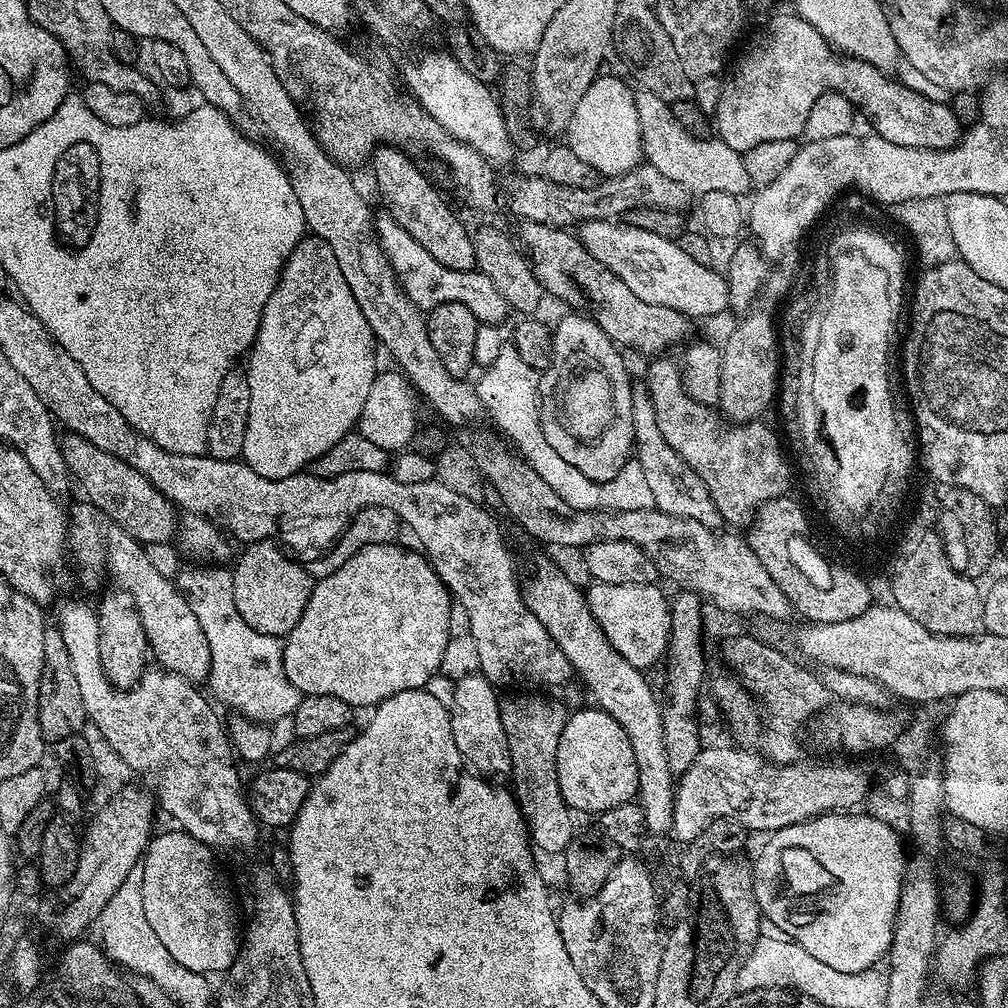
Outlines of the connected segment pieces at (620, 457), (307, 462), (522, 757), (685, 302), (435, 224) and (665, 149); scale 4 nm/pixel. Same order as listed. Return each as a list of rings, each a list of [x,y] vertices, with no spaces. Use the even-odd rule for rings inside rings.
[[[568,316],[560,325],[555,325],[552,334],[552,351],[550,353],[550,363],[543,369],[540,376],[540,425],[542,426],[542,434],[546,434],[546,442],[550,442],[550,447],[558,453],[558,458],[562,458],[562,462],[570,462],[570,466],[574,466],[574,470],[578,470],[582,474],[586,474],[586,478],[597,482],[605,480],[613,480],[620,473],[621,467],[630,459],[630,447],[626,444],[626,426],[628,419],[632,416],[632,389],[634,381],[628,377],[628,368],[624,365],[621,349],[612,343],[612,339],[601,330],[595,319],[582,316]]]
[[[308,234],[294,246],[266,302],[256,339],[247,353],[250,382],[250,418],[247,419],[242,459],[264,478],[282,478],[303,471],[359,425],[362,406],[378,371],[378,341],[362,314],[362,306],[350,294],[334,250],[322,238]]]
[[[508,696],[500,700],[500,717],[502,726],[506,730],[508,749],[512,759],[510,788],[524,816],[524,824],[528,827],[528,839],[539,851],[541,848],[544,852],[556,852],[556,854],[564,853],[574,835],[574,829],[572,829],[574,812],[562,798],[562,790],[558,786],[558,762],[556,761],[558,742],[569,715],[569,709],[564,709],[558,701],[551,700],[548,696]]]
[[[611,220],[586,221],[578,230],[578,239],[585,251],[622,278],[642,302],[670,306],[670,310],[678,310],[689,318],[716,316],[719,312],[729,311],[725,273],[715,272],[715,267],[702,262],[694,262],[694,258],[682,254],[675,240],[658,238],[658,234],[650,234],[650,230],[621,226]]]
[[[384,146],[371,157],[372,172],[376,175],[376,188],[385,200],[386,210],[410,234],[410,238],[420,243],[442,266],[459,272],[471,272],[476,268],[476,255],[472,245],[474,236],[452,213],[440,192],[432,188],[428,176],[408,157],[407,151],[399,147]]]
[[[640,90],[635,93],[635,102],[638,112],[638,125],[641,126],[641,146],[643,148],[643,159],[654,165],[667,177],[681,183],[689,193],[701,194],[708,191],[726,191],[730,195],[743,197],[743,192],[750,188],[748,172],[744,169],[741,153],[730,150],[718,138],[701,138],[692,136],[672,116],[672,105],[663,96],[656,95],[651,90]]]

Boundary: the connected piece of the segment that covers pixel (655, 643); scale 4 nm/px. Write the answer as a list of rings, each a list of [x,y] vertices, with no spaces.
[[[597,584],[586,588],[592,616],[600,623],[604,637],[616,653],[626,658],[634,667],[648,670],[656,659],[663,657],[671,638],[672,610],[664,592],[650,584]]]

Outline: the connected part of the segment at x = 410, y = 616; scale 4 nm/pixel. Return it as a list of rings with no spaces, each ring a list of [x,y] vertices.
[[[396,542],[368,544],[362,550],[355,552],[349,560],[342,562],[342,566],[338,566],[338,570],[334,570],[334,574],[313,583],[310,602],[306,602],[306,610],[302,614],[298,626],[294,626],[294,630],[288,633],[284,644],[284,669],[288,680],[304,696],[333,696],[342,698],[342,702],[346,702],[354,710],[368,707],[371,709],[402,690],[424,688],[428,679],[439,673],[442,654],[446,654],[446,646],[450,633],[453,631],[453,629],[451,630],[452,608],[454,609],[452,594],[441,582],[439,574],[432,567],[427,555],[421,554],[419,551],[416,551],[417,553],[407,552],[398,545],[399,543]]]

